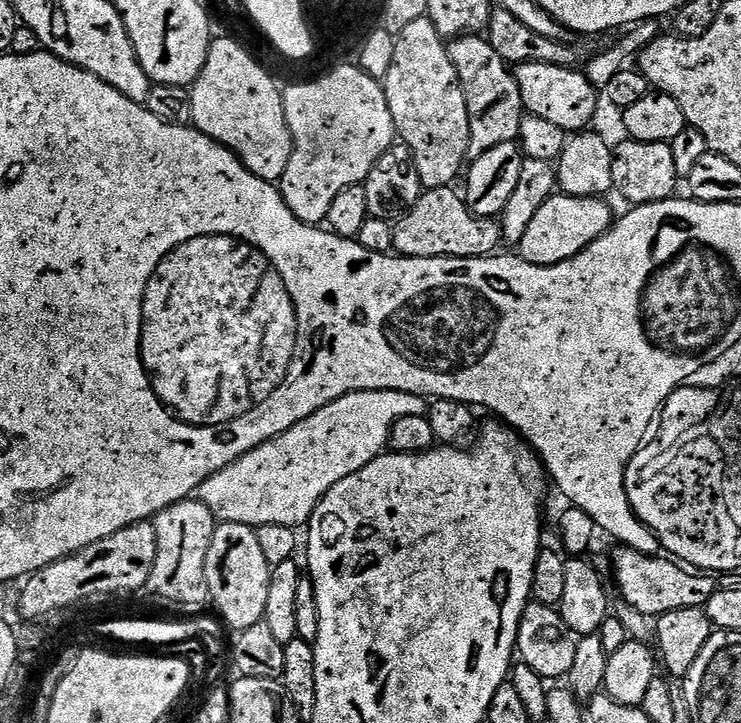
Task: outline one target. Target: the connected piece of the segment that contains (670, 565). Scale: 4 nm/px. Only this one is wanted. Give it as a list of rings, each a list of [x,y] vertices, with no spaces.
[[[623,546],[615,550],[617,552],[612,556],[612,568],[616,571],[620,596],[634,611],[641,612],[644,616],[659,618],[674,610],[704,608],[708,599],[716,593],[718,581],[715,575],[697,574],[681,566],[675,559],[660,554],[647,556],[644,552]]]

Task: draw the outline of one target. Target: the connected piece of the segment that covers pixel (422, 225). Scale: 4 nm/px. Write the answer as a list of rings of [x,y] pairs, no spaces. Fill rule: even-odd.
[[[449,186],[446,188],[429,188],[421,195],[420,201],[416,203],[405,216],[401,216],[399,220],[395,221],[392,229],[393,234],[393,249],[401,256],[413,256],[414,258],[442,258],[443,256],[453,256],[454,258],[470,258],[471,256],[491,256],[497,251],[496,248],[502,244],[502,228],[495,219],[486,216],[476,216],[468,209],[468,202],[463,195],[455,187]]]

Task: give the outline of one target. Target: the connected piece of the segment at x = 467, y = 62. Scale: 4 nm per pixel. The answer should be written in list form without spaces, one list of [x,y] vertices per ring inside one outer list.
[[[480,34],[458,36],[447,41],[450,62],[458,74],[462,94],[466,98],[470,118],[468,156],[475,158],[494,150],[494,146],[513,143],[520,135],[520,127],[526,115],[522,94],[518,90],[516,73],[509,61],[498,50],[493,41]]]

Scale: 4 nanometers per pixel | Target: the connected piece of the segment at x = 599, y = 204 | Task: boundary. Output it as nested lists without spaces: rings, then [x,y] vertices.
[[[553,194],[542,206],[542,210],[534,214],[526,234],[522,234],[518,255],[526,262],[534,262],[538,266],[573,260],[612,227],[614,215],[612,216],[612,208],[608,202],[607,199],[598,196]]]

